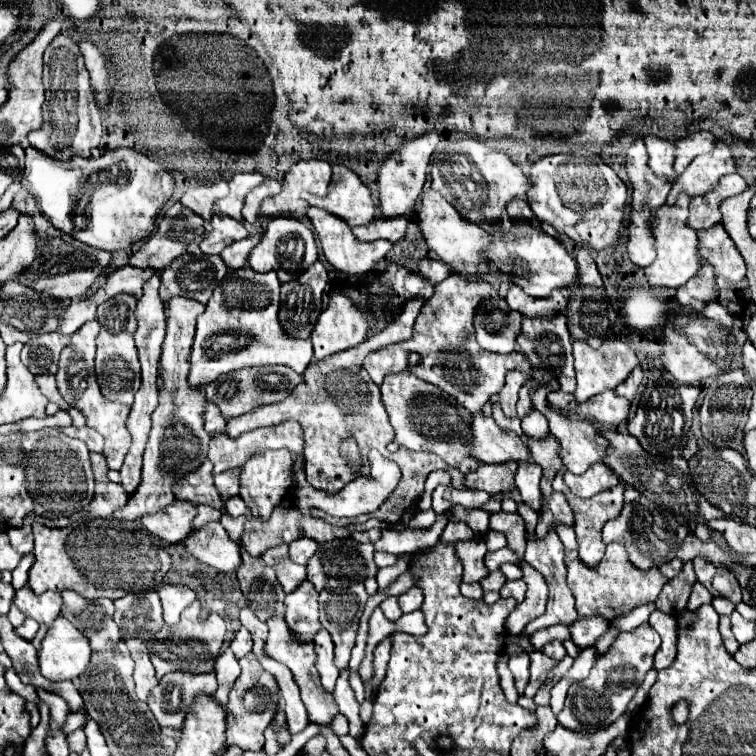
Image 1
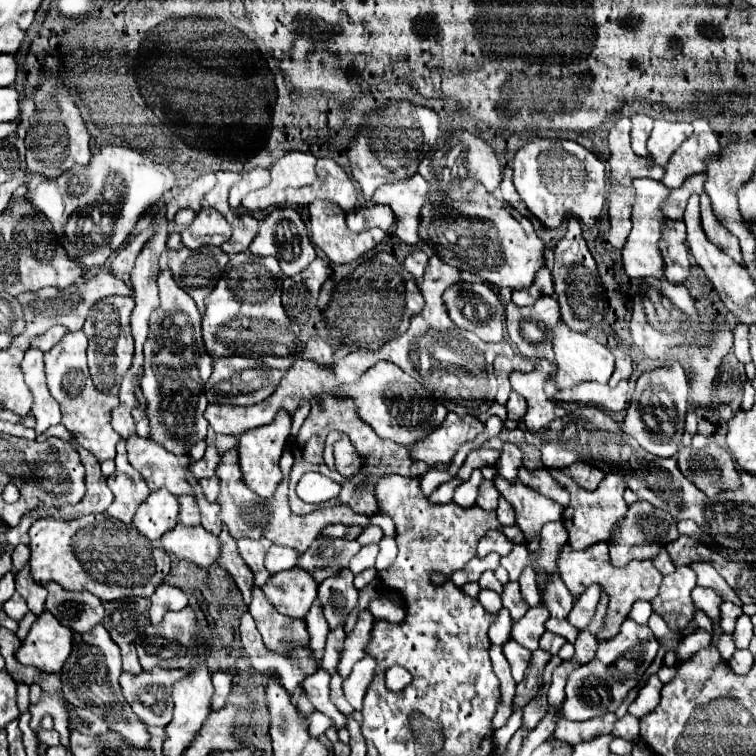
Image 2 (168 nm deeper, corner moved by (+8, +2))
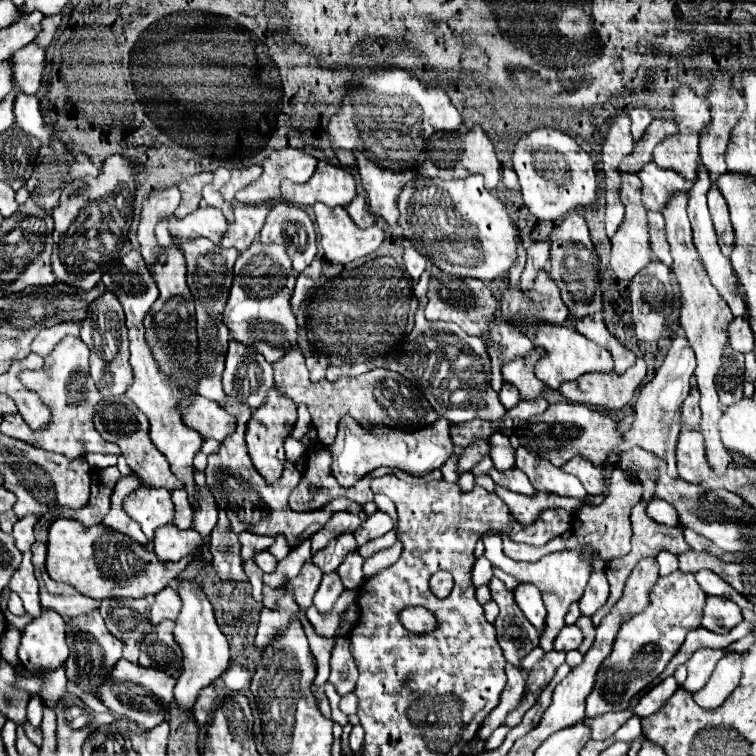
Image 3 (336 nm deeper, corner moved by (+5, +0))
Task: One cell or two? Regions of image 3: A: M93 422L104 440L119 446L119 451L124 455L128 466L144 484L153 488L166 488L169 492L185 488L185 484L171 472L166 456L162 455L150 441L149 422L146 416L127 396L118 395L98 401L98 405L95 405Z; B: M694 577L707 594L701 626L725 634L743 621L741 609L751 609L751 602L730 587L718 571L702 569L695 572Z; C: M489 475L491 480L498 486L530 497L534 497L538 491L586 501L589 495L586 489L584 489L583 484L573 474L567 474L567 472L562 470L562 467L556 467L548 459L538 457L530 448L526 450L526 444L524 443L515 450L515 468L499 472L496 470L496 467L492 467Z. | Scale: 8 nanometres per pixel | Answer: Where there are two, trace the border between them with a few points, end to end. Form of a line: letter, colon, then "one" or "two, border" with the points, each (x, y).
A: one
B: two, border (707, 595), (713, 594), (731, 599), (740, 609)
C: two, border (515, 467), (525, 475), (536, 491)

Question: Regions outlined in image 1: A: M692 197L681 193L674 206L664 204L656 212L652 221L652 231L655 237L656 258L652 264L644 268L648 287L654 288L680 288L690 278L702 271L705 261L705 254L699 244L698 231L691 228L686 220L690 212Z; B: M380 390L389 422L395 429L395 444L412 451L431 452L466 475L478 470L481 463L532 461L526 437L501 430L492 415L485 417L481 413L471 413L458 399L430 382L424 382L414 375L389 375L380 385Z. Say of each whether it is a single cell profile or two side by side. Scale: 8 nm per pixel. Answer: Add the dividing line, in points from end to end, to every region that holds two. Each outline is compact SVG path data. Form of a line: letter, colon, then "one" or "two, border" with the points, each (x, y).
A: one
B: two, border (474, 414), (471, 424), (472, 452), (481, 462)

